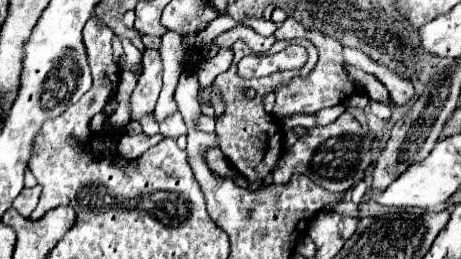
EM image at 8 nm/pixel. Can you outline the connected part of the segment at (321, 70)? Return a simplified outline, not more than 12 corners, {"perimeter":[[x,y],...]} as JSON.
{"perimeter":[[288,17],[277,40],[307,38],[319,60],[275,88],[275,116],[315,114],[353,90],[387,102],[375,76],[345,68],[343,46]]}

